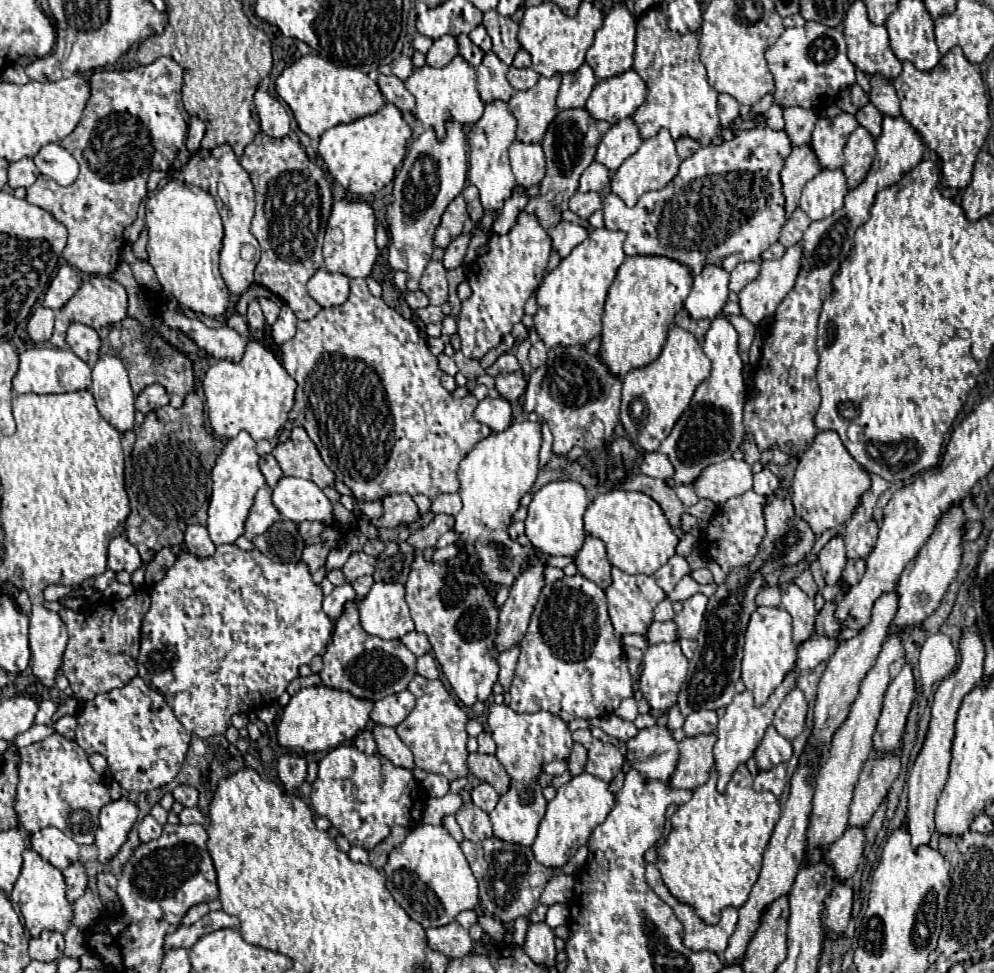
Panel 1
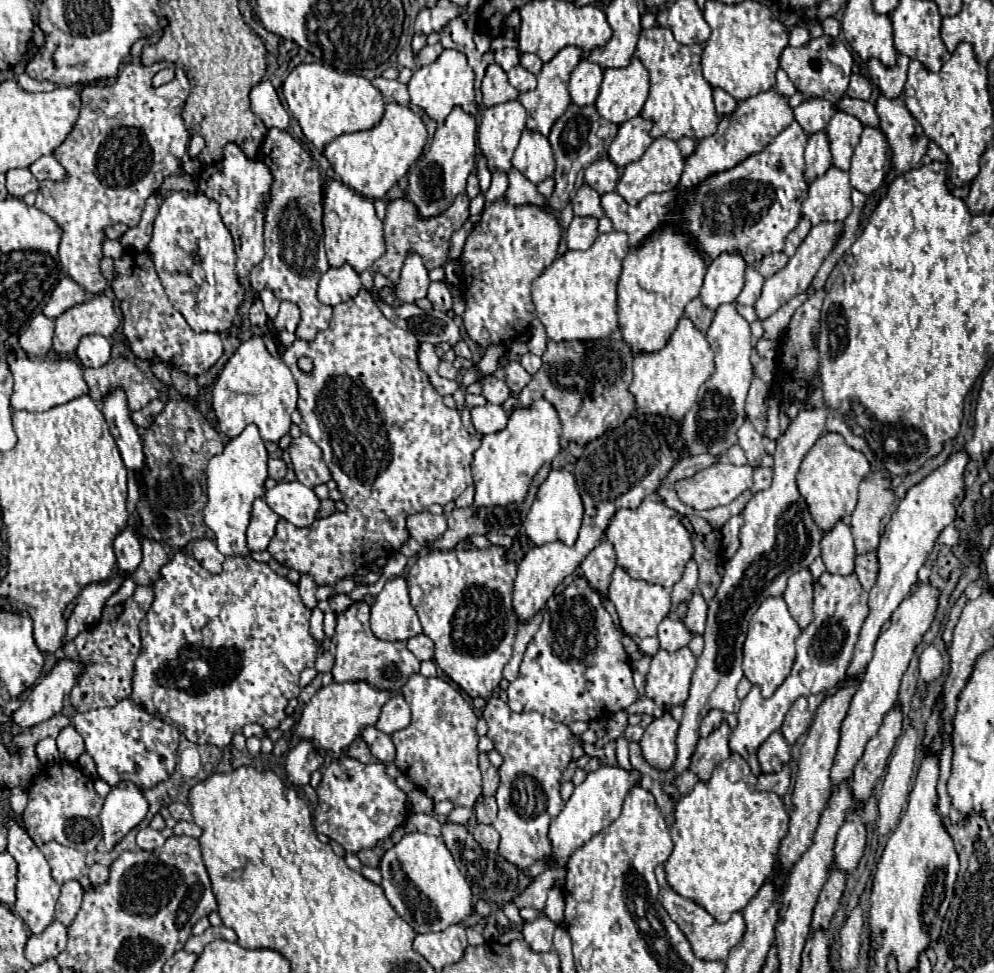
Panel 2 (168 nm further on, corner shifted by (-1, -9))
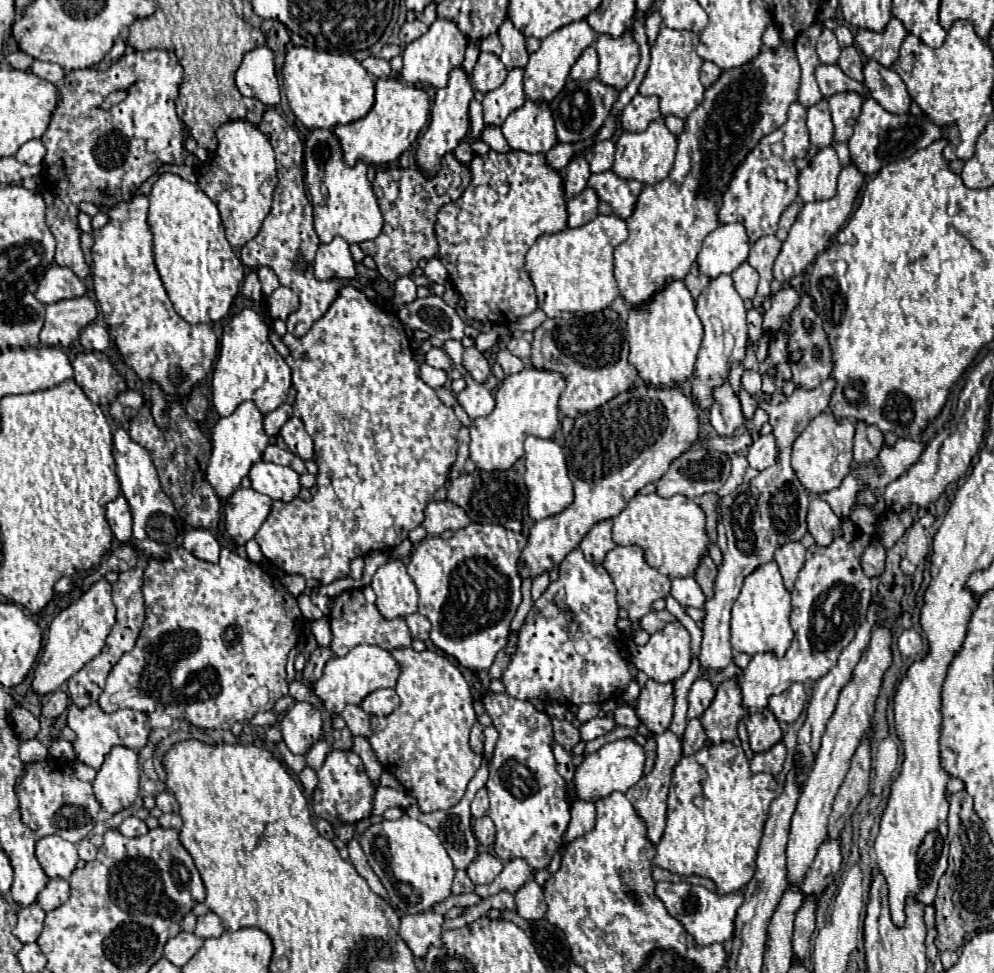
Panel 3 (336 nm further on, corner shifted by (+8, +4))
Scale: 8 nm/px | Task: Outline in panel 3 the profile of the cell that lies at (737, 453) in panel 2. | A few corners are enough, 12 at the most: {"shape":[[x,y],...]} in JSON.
{"shape":[[730,383],[714,391],[708,415],[720,437],[732,437],[744,415]]}

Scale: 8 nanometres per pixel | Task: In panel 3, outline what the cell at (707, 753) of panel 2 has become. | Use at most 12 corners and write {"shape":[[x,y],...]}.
{"shape":[[736,679],[700,717],[712,745],[734,741],[746,715]]}

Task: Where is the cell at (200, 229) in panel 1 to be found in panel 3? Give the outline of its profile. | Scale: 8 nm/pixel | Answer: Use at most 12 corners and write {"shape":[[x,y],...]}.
{"shape":[[164,173],[154,261],[176,313],[220,321],[244,281],[214,201]]}

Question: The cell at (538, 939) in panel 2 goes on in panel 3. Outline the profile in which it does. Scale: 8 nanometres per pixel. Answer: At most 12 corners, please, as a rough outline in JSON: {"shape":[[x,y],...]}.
{"shape":[[526,883],[516,895],[516,911],[526,921],[546,915],[542,887]]}

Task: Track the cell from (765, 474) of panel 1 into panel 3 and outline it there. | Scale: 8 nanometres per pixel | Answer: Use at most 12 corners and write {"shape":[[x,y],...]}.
{"shape":[[772,435],[760,437],[748,449],[748,463],[764,471],[776,461]]}

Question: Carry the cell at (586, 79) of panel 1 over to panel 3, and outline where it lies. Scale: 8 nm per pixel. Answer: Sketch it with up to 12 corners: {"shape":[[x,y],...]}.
{"shape":[[590,45],[572,65],[570,79],[598,77],[598,55]]}

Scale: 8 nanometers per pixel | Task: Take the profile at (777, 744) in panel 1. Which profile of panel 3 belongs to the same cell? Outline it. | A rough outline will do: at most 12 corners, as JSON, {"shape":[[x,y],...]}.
{"shape":[[770,709],[750,715],[746,729],[754,753],[764,753],[782,739]]}

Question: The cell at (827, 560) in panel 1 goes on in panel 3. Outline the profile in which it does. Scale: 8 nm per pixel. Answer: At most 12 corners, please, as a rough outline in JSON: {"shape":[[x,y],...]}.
{"shape":[[818,497],[810,501],[808,531],[816,545],[830,547],[842,519]]}

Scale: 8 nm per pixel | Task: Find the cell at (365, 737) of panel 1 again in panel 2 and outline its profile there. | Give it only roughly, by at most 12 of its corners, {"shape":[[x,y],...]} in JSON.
{"shape":[[363,738],[353,740],[347,754],[355,760],[373,762]]}

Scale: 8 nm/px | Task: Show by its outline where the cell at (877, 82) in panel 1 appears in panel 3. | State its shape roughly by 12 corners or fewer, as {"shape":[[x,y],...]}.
{"shape":[[890,19],[882,35],[858,31],[854,43],[868,59],[892,67],[908,33]]}

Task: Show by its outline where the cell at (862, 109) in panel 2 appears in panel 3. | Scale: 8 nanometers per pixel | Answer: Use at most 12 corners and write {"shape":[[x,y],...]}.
{"shape":[[818,65],[816,81],[826,99],[834,93],[866,93],[838,65]]}

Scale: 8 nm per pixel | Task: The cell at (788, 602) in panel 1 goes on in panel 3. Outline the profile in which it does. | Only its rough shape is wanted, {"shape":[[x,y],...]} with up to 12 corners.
{"shape":[[788,543],[774,555],[788,591],[804,567],[802,543]]}

